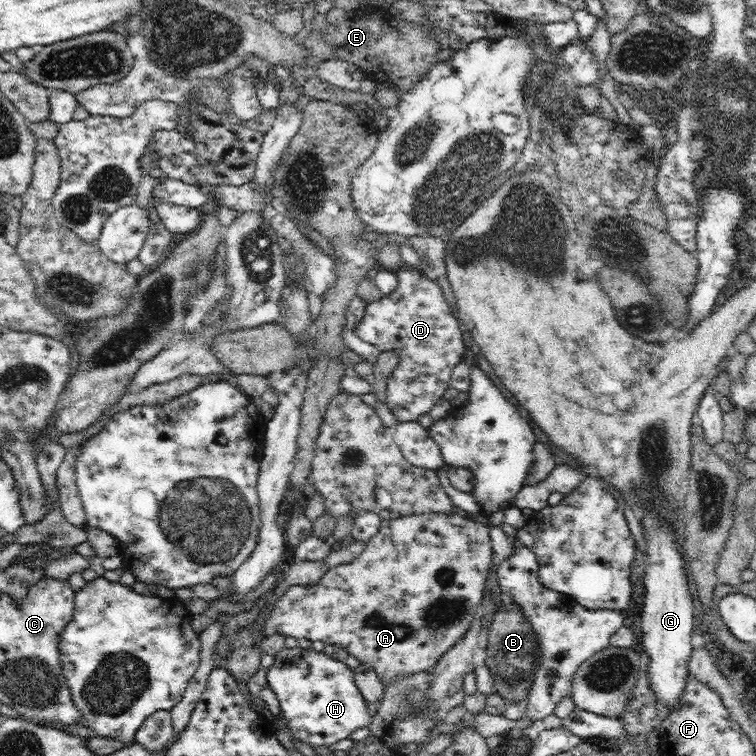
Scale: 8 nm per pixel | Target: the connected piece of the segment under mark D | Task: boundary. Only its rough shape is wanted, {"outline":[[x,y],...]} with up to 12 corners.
{"outline":[[416,266],[367,305],[362,340],[398,353],[385,403],[417,421],[464,358],[459,321]]}

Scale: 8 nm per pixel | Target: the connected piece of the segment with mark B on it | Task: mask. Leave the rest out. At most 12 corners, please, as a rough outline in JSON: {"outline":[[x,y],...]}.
{"outline":[[511,601],[490,624],[485,664],[495,692],[527,700],[542,653]]}

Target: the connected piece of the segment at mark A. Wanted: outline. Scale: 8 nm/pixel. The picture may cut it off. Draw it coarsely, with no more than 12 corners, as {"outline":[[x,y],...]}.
{"outline":[[382,521],[262,628],[383,682],[433,672],[481,607],[489,527]]}

